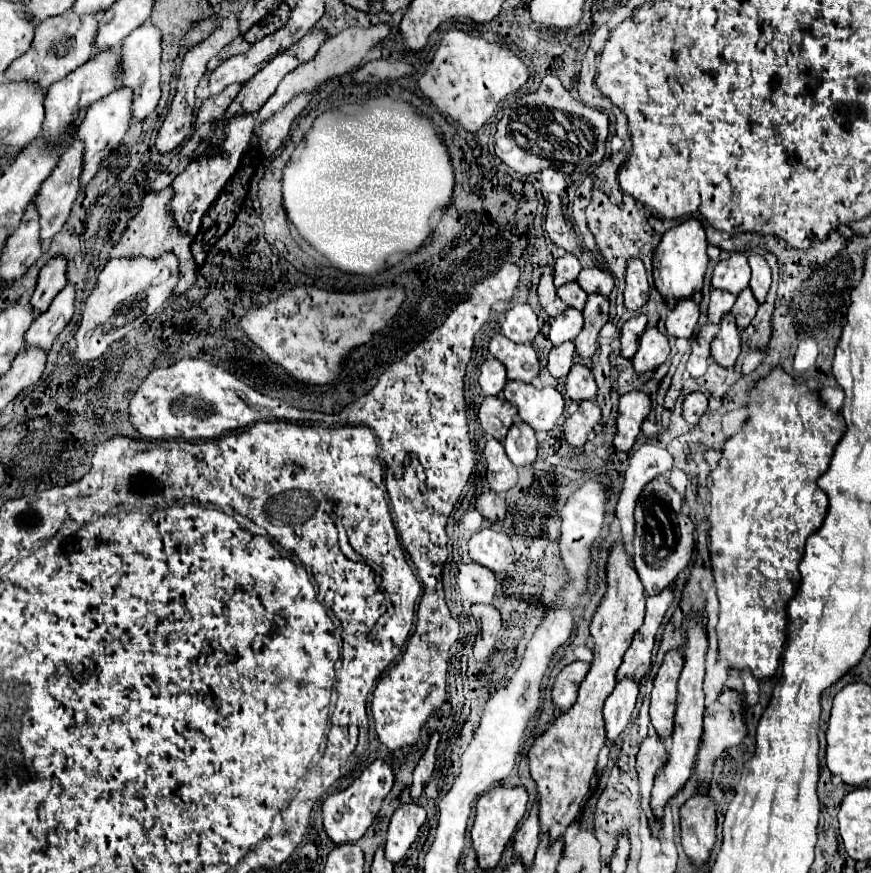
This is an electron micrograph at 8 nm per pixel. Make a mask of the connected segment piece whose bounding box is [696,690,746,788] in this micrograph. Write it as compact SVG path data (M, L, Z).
M732 690L722 692L714 704L710 704L704 712L704 734L702 734L702 742L700 742L700 750L696 756L696 774L698 774L698 784L708 788L710 778L712 778L712 768L714 762L724 756L724 752L732 746L738 746L746 736L746 726L742 720L742 706L738 700L738 694Z

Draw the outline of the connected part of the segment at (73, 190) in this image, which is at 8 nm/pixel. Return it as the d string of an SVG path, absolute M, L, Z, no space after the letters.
M76 140L68 150L66 154L60 158L58 166L52 170L52 174L44 180L40 192L38 192L38 200L36 200L36 206L40 210L40 226L42 226L42 244L44 244L44 250L48 250L48 242L54 234L58 234L62 230L62 226L66 224L70 212L72 212L72 206L76 202L76 196L80 192L80 166L82 166L82 156L84 156L84 142Z

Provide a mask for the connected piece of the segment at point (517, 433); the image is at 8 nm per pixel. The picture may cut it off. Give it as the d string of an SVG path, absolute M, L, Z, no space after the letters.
M516 418L516 422L512 424L512 428L506 434L504 448L506 448L506 454L512 460L512 464L516 464L516 466L532 464L536 458L534 430L526 422Z

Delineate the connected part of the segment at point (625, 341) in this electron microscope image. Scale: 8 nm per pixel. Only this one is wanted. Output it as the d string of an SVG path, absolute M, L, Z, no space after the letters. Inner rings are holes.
M638 314L638 316L624 322L622 336L620 336L620 340L622 340L622 356L624 358L632 358L636 354L638 342L640 342L640 336L644 334L644 330L646 330L644 314Z

